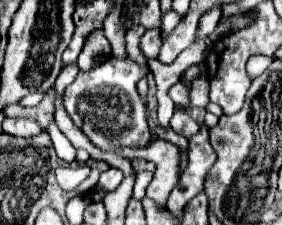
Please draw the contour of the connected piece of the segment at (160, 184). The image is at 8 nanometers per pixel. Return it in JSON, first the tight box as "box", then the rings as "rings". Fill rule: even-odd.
{"box":[119,140,181,208],"rings":[[[155,140],[151,146],[141,148],[141,150],[123,150],[119,152],[125,158],[145,158],[155,164],[153,180],[147,188],[147,196],[159,206],[165,208],[167,198],[171,190],[179,184],[179,162],[181,162],[181,152],[175,144],[167,140]]]}

